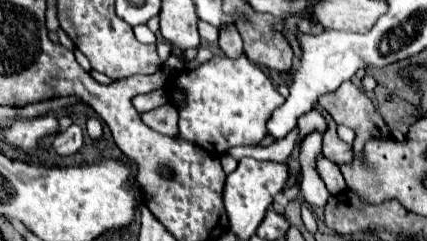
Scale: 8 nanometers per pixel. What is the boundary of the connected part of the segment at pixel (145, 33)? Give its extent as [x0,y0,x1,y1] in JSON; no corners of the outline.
[133,24,157,44]

